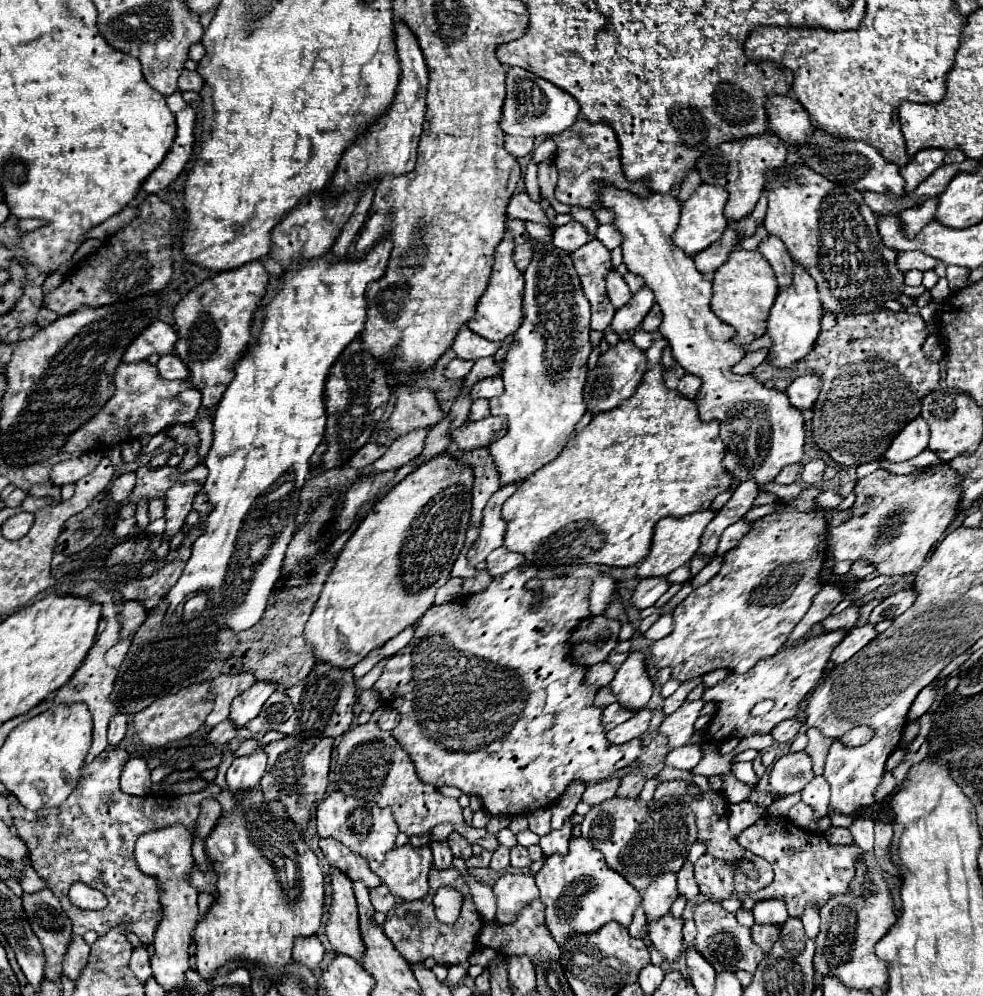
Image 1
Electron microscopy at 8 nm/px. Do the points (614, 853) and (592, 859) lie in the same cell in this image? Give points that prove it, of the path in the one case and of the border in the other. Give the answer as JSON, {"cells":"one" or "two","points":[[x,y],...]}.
{"cells":"two","points":[[581,837],[590,842],[595,849],[598,849],[603,854],[604,862],[613,871],[622,875],[642,894]]}

